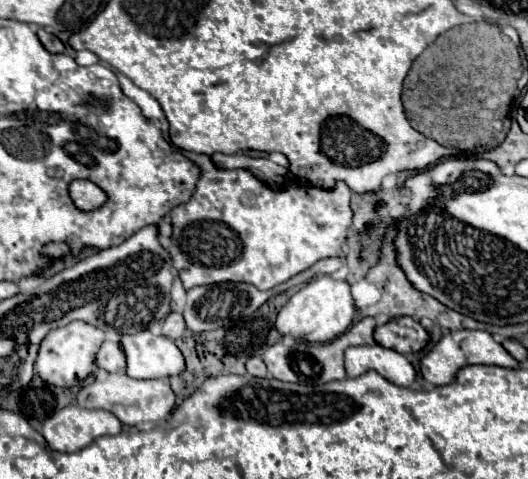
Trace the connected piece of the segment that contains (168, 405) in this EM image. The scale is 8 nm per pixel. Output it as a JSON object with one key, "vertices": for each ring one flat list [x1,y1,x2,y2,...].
{"vertices":[[123,371,108,373,102,381,94,381,80,389,78,405,84,409,106,409,114,413,124,425,138,425,138,423,154,423,164,419,176,405,176,397,170,389,170,383,164,379,132,379]]}

